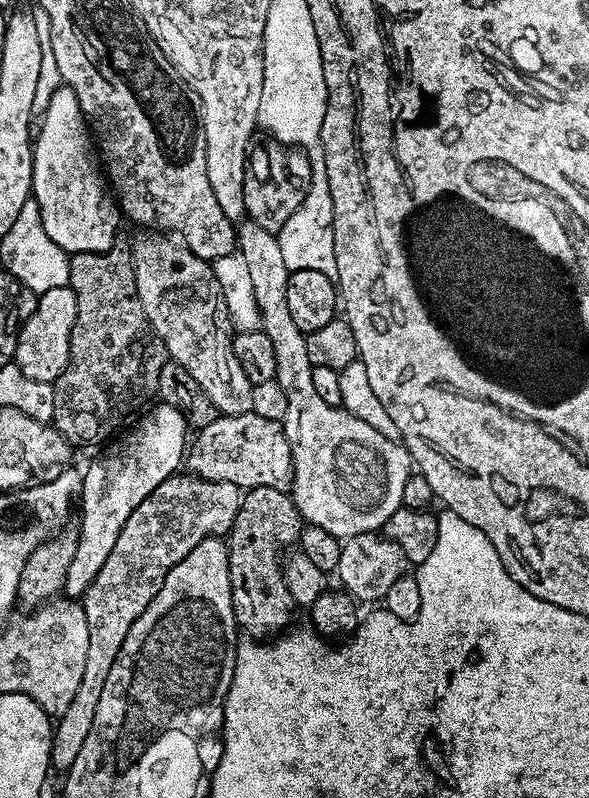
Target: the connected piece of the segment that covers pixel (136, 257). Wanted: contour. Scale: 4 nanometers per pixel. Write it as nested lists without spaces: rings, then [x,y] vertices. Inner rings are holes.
[[[144,234],[131,241],[132,265],[134,278],[138,286],[138,298],[142,302],[142,310],[148,319],[148,327],[164,344],[164,351],[175,363],[186,370],[198,386],[214,402],[217,413],[221,416],[237,416],[252,410],[252,386],[250,378],[246,378],[246,370],[238,366],[238,358],[234,358],[232,338],[234,325],[228,316],[228,307],[222,294],[222,286],[212,272],[209,261],[198,258],[183,243],[164,234]]]

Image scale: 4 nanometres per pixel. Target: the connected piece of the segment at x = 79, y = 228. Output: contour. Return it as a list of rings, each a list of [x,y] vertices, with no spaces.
[[[67,86],[54,90],[50,106],[39,117],[41,132],[32,149],[32,194],[42,214],[42,226],[65,254],[105,252],[118,239],[122,213],[106,183],[101,161],[94,151],[94,136],[84,119],[78,94]]]

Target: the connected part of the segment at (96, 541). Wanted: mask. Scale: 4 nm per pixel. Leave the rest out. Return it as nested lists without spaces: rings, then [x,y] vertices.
[[[163,402],[157,405],[157,408],[149,407],[143,413],[145,416],[121,440],[113,439],[107,445],[109,448],[88,469],[83,469],[83,487],[78,493],[80,537],[78,550],[74,550],[74,562],[70,562],[70,570],[66,570],[65,597],[83,597],[98,570],[102,570],[106,558],[110,558],[110,550],[114,550],[114,542],[118,542],[126,518],[130,518],[135,508],[142,506],[144,499],[158,485],[166,482],[169,476],[177,475],[185,463],[189,426],[174,406]]]

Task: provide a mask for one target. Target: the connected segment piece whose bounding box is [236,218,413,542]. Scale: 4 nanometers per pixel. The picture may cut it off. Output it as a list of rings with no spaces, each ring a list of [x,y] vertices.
[[[245,218],[239,221],[236,242],[242,258],[246,258],[250,286],[254,286],[254,298],[260,307],[260,327],[266,338],[274,342],[275,380],[282,386],[288,403],[288,412],[282,423],[288,444],[292,448],[292,500],[307,523],[322,526],[326,534],[334,534],[341,542],[349,540],[351,536],[383,529],[390,514],[394,514],[394,510],[402,506],[402,486],[406,486],[406,478],[413,467],[409,449],[400,440],[391,440],[386,438],[386,434],[378,434],[374,426],[362,422],[362,418],[354,418],[354,414],[347,412],[344,407],[331,408],[326,402],[322,402],[322,398],[318,398],[312,381],[313,367],[302,347],[305,333],[294,326],[294,318],[290,318],[290,310],[286,306],[289,270],[282,259],[282,246],[277,233],[262,230],[262,226]]]

